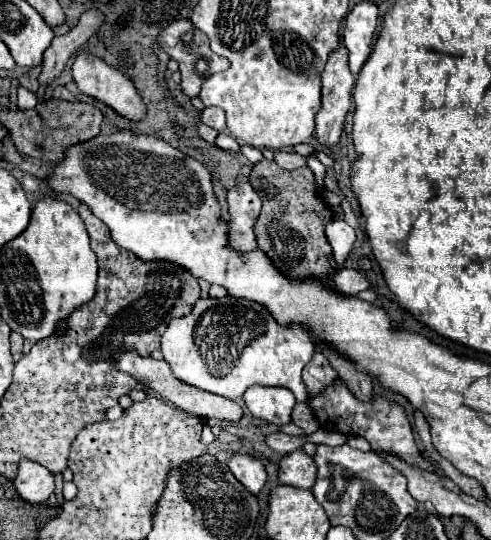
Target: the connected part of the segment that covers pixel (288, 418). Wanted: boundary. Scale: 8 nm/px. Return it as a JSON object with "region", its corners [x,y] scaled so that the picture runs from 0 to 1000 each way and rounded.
{"region":[[[517,713],[501,720],[497,743],[509,765],[525,776],[538,776],[542,783],[554,787],[595,783],[595,757],[603,750],[595,724],[582,724],[574,717]]]}

